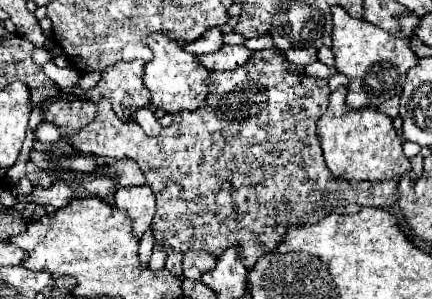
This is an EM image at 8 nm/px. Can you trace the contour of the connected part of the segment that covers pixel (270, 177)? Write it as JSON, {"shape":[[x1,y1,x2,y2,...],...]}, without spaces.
{"shape":[[258,51,254,53,254,59,250,59,244,67,240,67,238,71,224,71,224,73,212,73,208,77,208,97,206,97,206,105,202,105,198,111,180,111,174,115,174,121,172,125,164,127,160,131,160,135,156,137,148,137,142,127,134,121,122,121,114,111,112,111,112,105,108,103,108,99,100,99,96,103,96,119,92,123,88,123,88,127,84,127,84,131,76,131,76,135,72,135,72,147,80,153,94,153,94,155,106,155,106,157,130,157,132,161,136,161,142,169,142,173,146,175,146,181,148,181,148,187,154,191,156,195,156,215,154,215,154,221,152,221,152,229,154,229,154,237,156,237,156,243,162,243,164,249,170,253,172,251,180,251,180,253,186,253,188,249,204,249,216,257,222,255,224,249,236,245,240,247,240,257,242,257,242,263,246,265,246,269,250,271,256,261,260,257,264,257,268,251,274,251,278,245,280,245,280,237,286,235,286,229,292,227,292,225,312,225,312,223,318,223,322,217,330,215,330,213,358,213,362,207,380,207,380,209,390,209,390,211,396,211,398,215,402,215,402,211,396,207,396,199,398,199,398,179,390,179,390,181,384,181,384,183,372,183,372,181,344,181,344,179,336,179,326,163,324,163,324,157,322,157,322,151,320,151,320,139,316,135,316,123,320,119,320,115,326,111,328,107,328,95,330,95,330,89,328,89,328,81,326,79,316,79,316,77,310,77,306,73,290,73,284,65,284,59,278,57,276,53,272,51]]}

